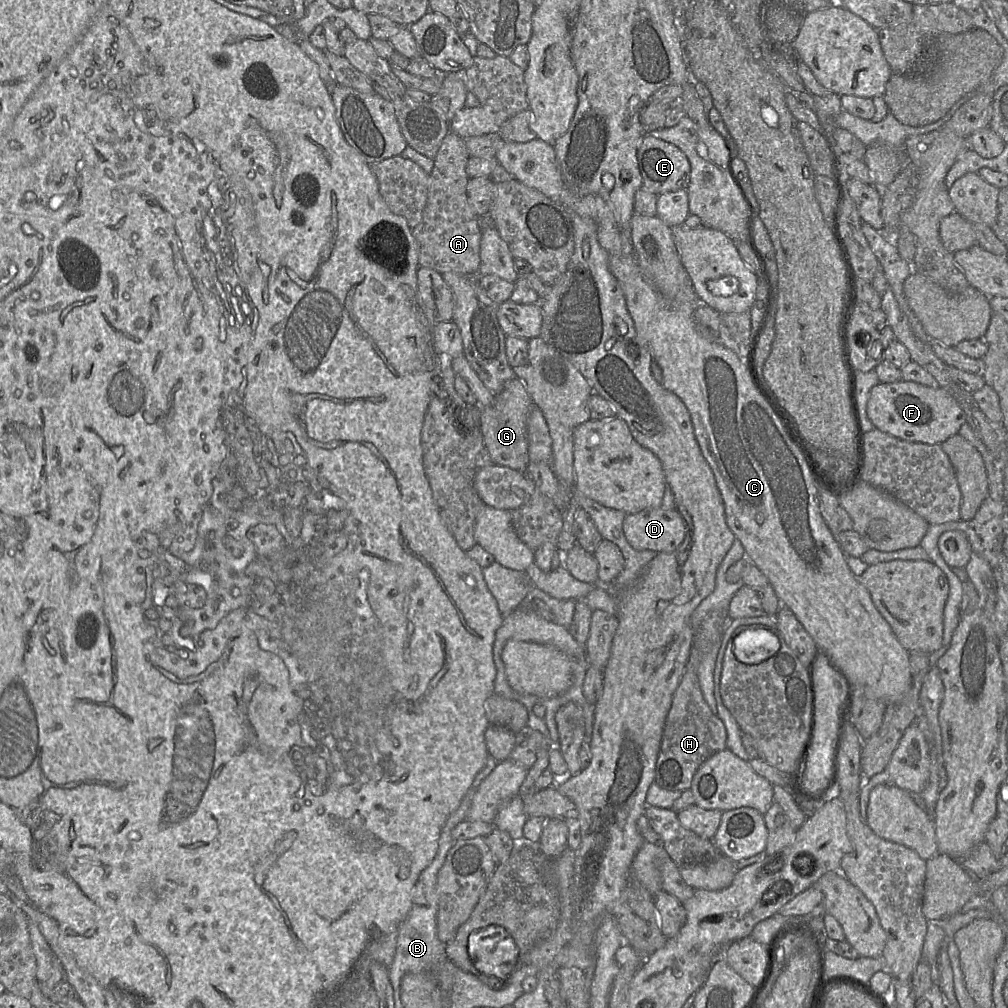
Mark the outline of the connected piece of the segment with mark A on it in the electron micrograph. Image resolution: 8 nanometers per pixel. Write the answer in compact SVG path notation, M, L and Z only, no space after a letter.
M449 132L441 143L429 175L428 197L422 221L412 229L419 247L420 267L431 268L440 274L479 274L482 229L479 216L470 206L466 193L470 179L466 172L469 158L464 139Z

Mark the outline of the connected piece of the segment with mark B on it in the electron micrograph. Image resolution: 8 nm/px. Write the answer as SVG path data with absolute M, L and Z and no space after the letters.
M490 754L485 767L477 773L470 788L463 796L458 808L448 817L442 828L439 838L439 848L432 862L421 872L417 882L422 882L425 888L426 903L423 905L413 905L407 917L398 926L398 938L394 960L389 967L390 982L393 993L401 994L401 982L408 973L421 973L427 970L439 969L440 965L448 960L445 953L445 944L440 942L437 930L438 898L437 898L437 877L440 869L444 865L446 857L454 844L452 838L453 828L464 821L467 812L472 804L473 797L481 782L494 770L498 761Z

